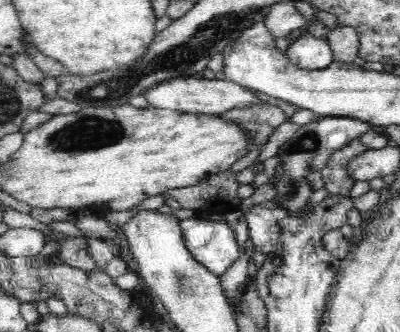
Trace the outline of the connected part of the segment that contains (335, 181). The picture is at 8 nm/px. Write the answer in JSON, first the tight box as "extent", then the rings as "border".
{"extent":[320,138,366,196],"border":[[[357,138],[350,141],[350,144],[338,150],[320,170],[324,181],[324,188],[334,196],[347,196],[355,182],[347,177],[345,165],[358,154],[366,152],[362,142]]]}

